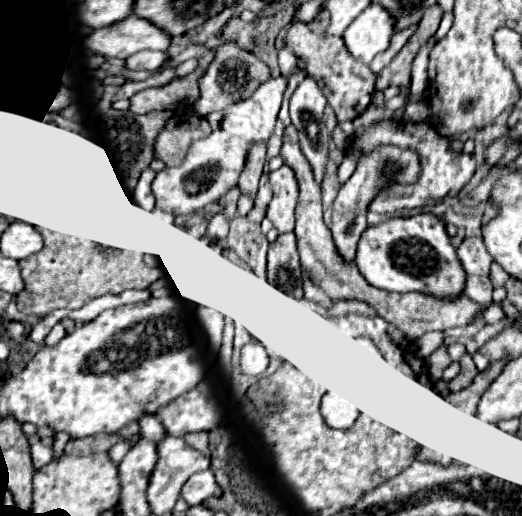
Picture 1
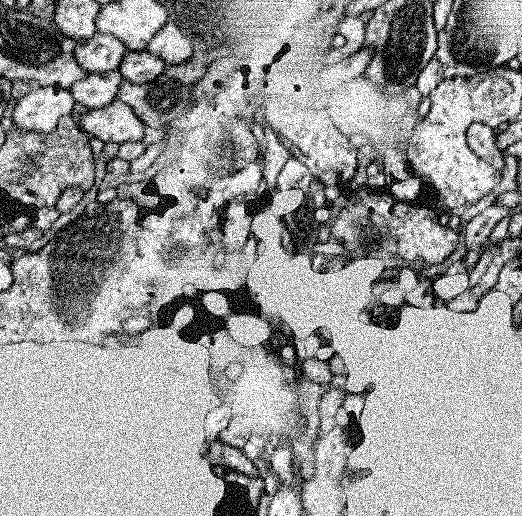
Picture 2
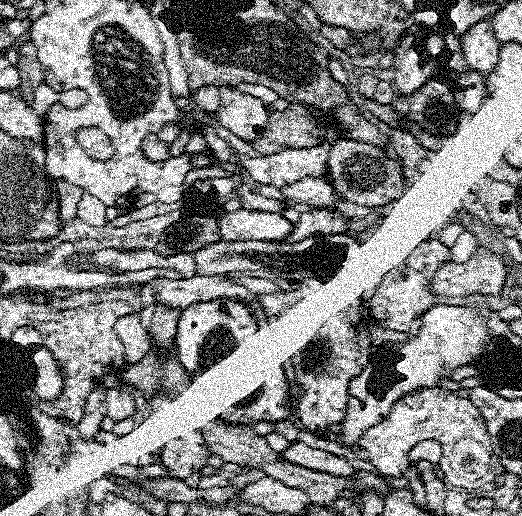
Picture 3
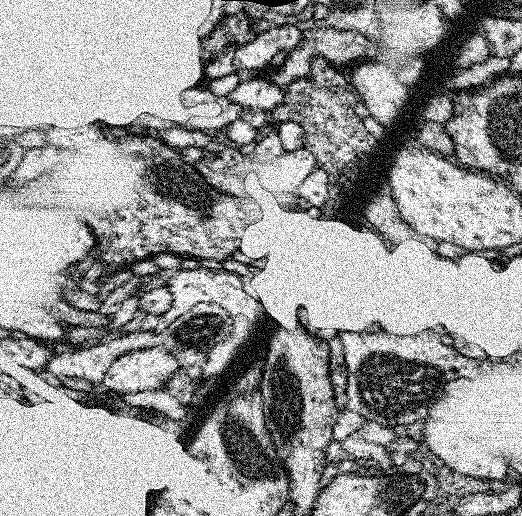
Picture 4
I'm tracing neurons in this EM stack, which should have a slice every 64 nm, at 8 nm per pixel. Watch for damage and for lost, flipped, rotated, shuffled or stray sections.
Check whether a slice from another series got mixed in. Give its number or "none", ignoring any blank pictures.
4

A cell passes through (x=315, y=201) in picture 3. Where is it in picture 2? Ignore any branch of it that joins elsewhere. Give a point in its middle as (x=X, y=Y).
(x=237, y=219)

